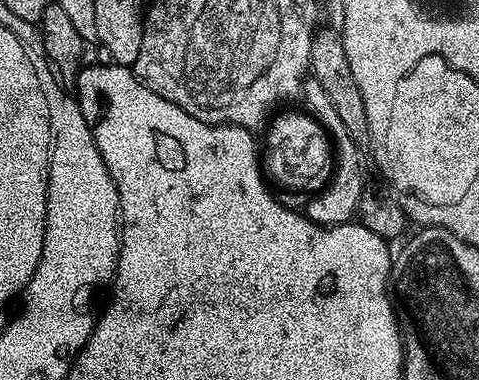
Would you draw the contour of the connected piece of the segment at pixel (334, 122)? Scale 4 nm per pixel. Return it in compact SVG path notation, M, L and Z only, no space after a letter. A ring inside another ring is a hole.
M311 79L304 84L302 96L307 97L306 108L310 110L314 118L326 130L328 137L333 142L333 149L337 156L334 158L333 176L326 185L314 194L305 208L305 216L318 225L346 225L358 214L359 204L365 196L363 189L363 169L359 166L360 146L345 131L345 123L337 116L337 111L333 108L333 103L329 100L329 95L321 91L321 83Z

